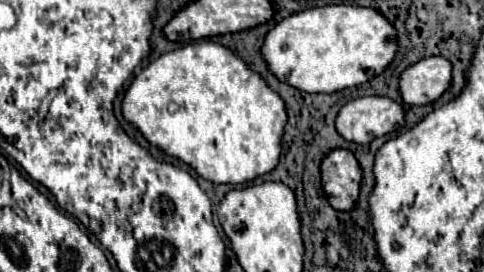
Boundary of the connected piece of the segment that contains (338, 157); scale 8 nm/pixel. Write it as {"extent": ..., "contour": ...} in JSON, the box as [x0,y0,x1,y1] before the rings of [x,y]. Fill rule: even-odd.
{"extent":[320,149,362,211],"contour":[[[332,149],[320,163],[322,193],[336,211],[354,207],[360,193],[362,171],[354,155],[346,149]]]}

